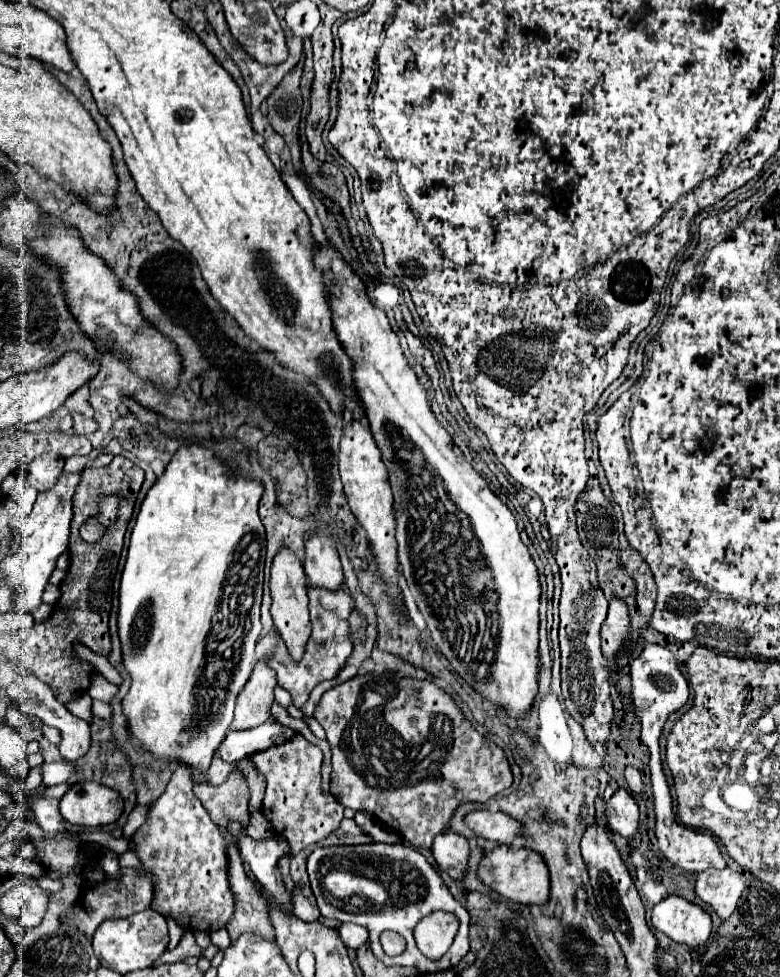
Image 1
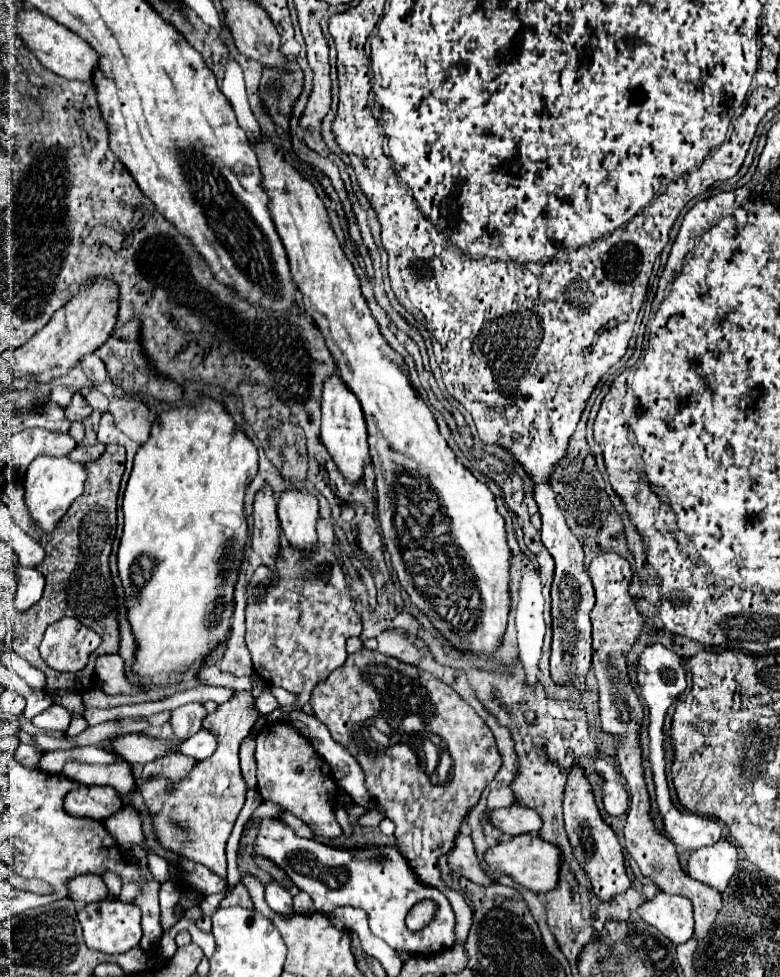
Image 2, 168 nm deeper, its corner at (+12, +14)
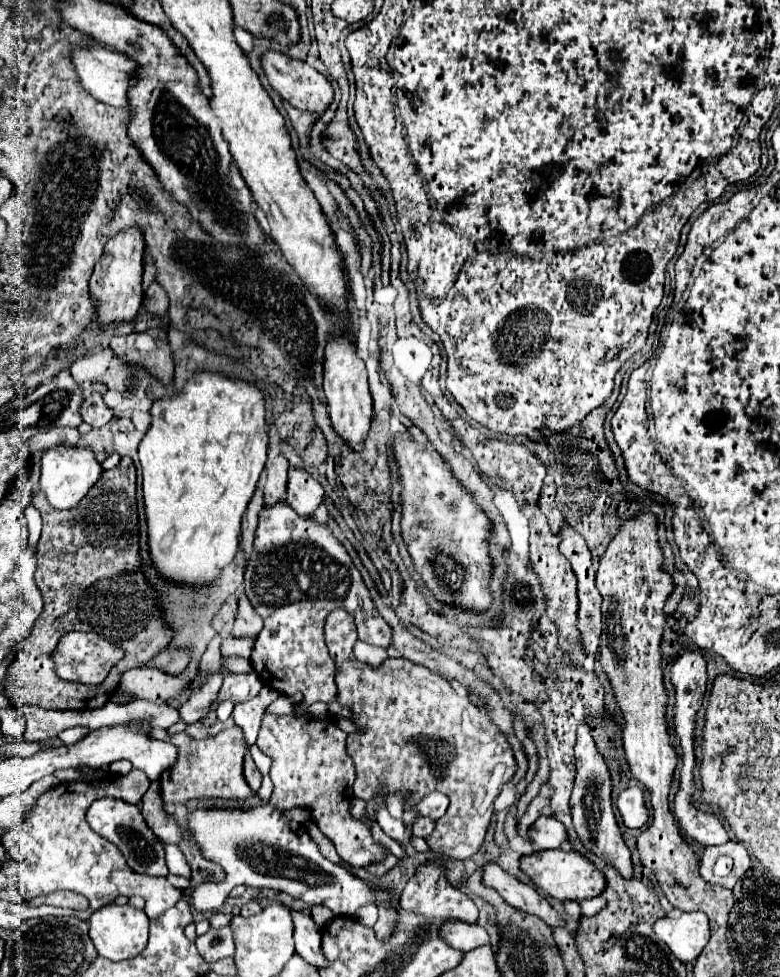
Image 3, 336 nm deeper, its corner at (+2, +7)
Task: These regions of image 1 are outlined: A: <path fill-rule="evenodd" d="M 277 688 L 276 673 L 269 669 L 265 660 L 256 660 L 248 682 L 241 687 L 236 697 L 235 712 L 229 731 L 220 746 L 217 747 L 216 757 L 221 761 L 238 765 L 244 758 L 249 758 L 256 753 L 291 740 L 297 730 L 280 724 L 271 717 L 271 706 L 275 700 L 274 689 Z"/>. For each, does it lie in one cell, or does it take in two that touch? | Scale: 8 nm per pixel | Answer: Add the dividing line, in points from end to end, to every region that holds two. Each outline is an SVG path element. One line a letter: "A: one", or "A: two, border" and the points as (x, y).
A: two, border (270, 716), (266, 721), (249, 729), (229, 730)

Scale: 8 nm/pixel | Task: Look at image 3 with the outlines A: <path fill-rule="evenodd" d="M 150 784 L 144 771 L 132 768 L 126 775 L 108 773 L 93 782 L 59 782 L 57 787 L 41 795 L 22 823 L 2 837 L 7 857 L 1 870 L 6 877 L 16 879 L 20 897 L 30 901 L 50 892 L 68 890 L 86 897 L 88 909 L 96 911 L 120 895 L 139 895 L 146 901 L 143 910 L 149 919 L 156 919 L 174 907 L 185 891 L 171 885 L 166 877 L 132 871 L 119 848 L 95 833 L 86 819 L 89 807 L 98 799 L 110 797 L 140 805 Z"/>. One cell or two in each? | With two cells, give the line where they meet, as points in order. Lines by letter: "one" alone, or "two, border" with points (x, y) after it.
A: one

